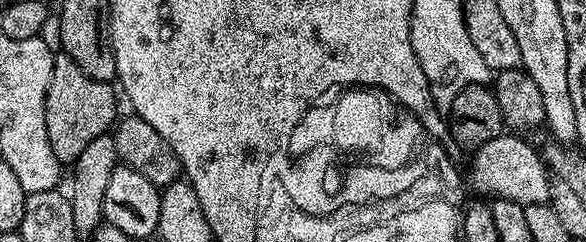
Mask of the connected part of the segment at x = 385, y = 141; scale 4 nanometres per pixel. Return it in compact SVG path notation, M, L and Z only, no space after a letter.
M347 89L337 98L336 107L327 111L315 111L307 115L302 127L294 132L295 151L304 151L312 145L335 147L339 151L352 151L365 157L369 164L379 159L401 161L419 143L419 131L423 127L408 107L402 107L385 91L378 89Z

